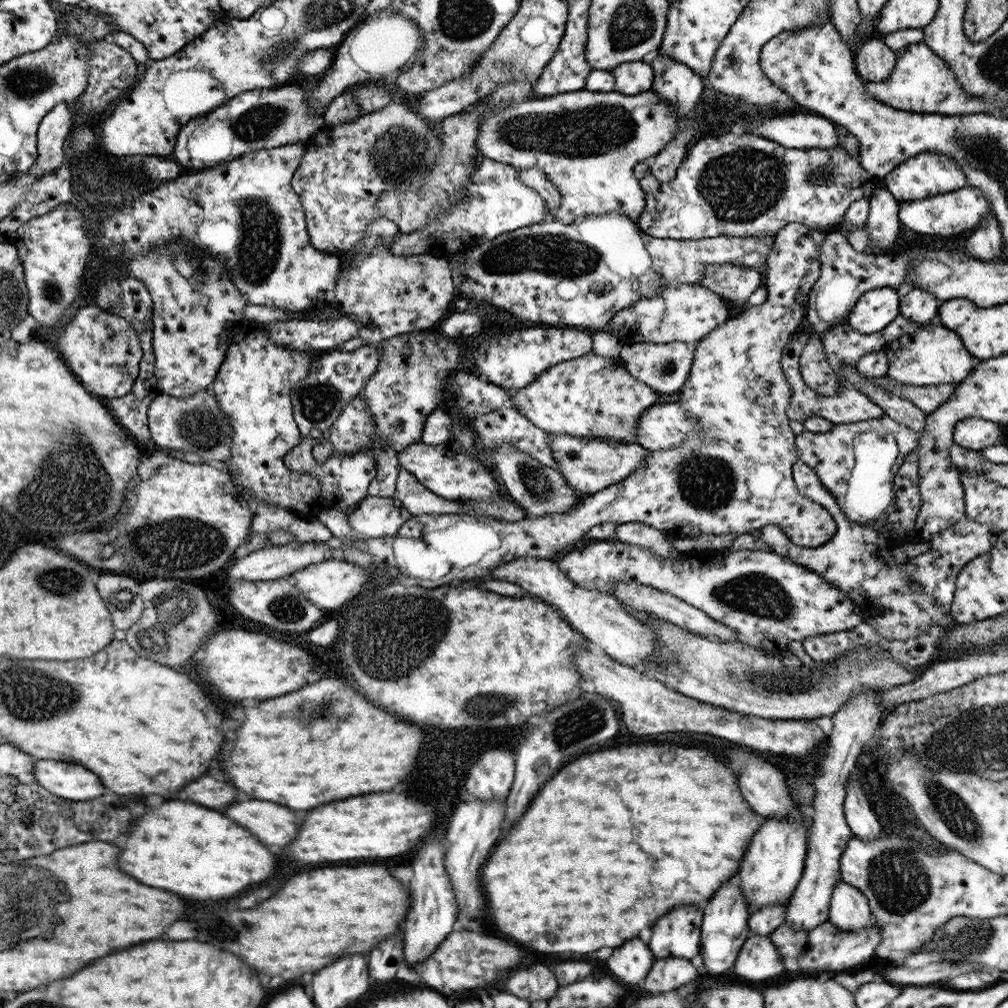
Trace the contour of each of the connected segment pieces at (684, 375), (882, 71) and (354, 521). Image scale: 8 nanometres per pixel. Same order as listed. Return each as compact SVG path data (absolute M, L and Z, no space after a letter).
M674 341L668 344L645 342L624 344L618 359L621 359L622 364L632 376L650 386L656 393L672 394L684 386L692 368L694 353L694 346L685 342Z
M868 38L854 52L854 57L859 78L864 82L880 83L892 73L897 53L884 41Z
M365 496L358 504L347 508L347 519L360 540L394 538L398 529L412 514L395 497Z

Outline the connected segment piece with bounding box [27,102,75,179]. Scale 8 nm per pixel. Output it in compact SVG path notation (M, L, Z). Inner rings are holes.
M59 102L44 115L37 130L36 163L28 170L28 174L39 179L62 166L66 157L65 140L74 126L74 111L65 102Z

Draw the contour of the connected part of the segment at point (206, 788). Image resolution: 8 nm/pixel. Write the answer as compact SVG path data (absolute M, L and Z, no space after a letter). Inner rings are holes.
M200 776L196 782L184 788L184 794L194 802L210 808L222 808L236 802L236 788L228 782L218 782L210 776Z

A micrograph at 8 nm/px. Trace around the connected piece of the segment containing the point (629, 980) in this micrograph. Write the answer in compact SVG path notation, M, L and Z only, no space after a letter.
M634 938L624 942L614 954L608 958L610 976L630 986L638 987L648 975L654 961L654 955L642 940Z

